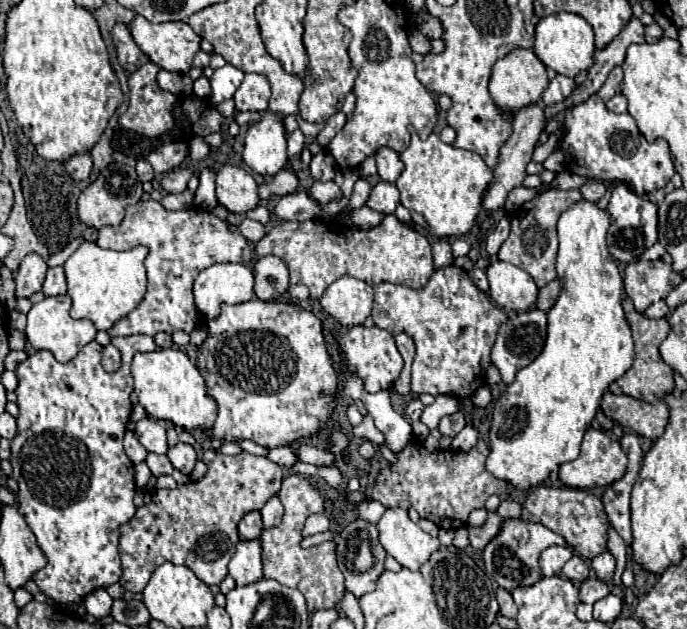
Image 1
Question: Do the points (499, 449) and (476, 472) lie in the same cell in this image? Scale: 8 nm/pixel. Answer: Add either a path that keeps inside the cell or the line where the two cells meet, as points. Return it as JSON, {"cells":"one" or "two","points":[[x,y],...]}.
{"cells":"two","points":[[487,441],[489,455],[485,462],[486,469],[496,479],[501,479],[509,484],[511,488]]}

